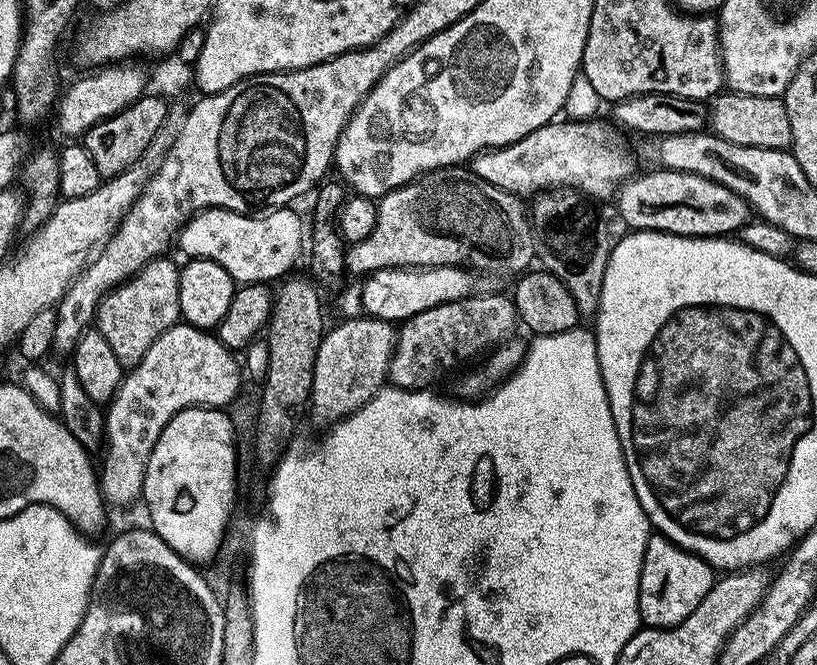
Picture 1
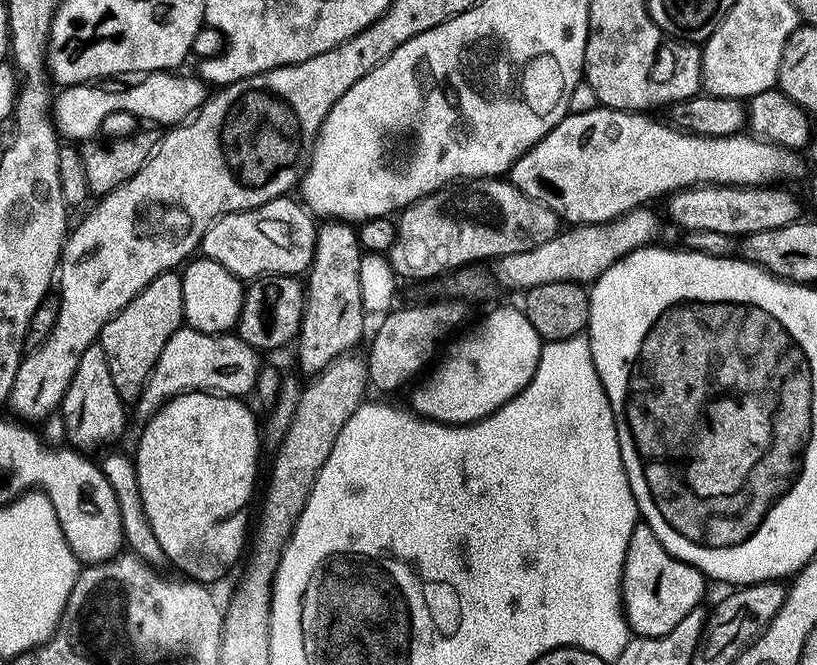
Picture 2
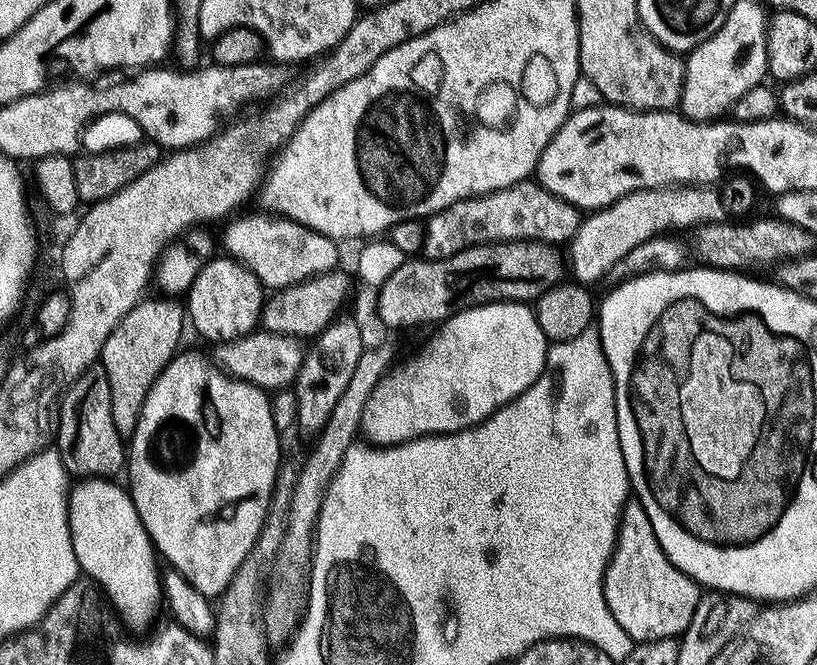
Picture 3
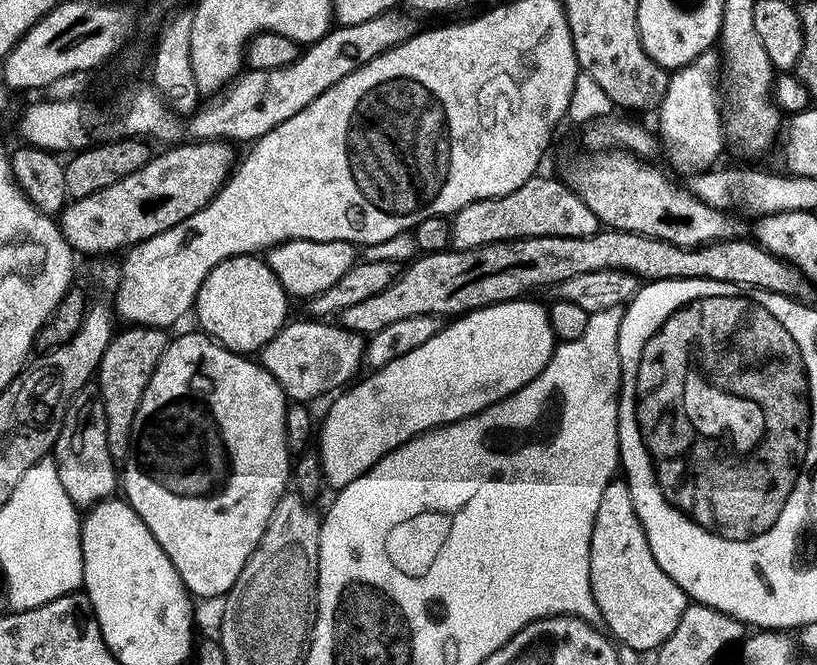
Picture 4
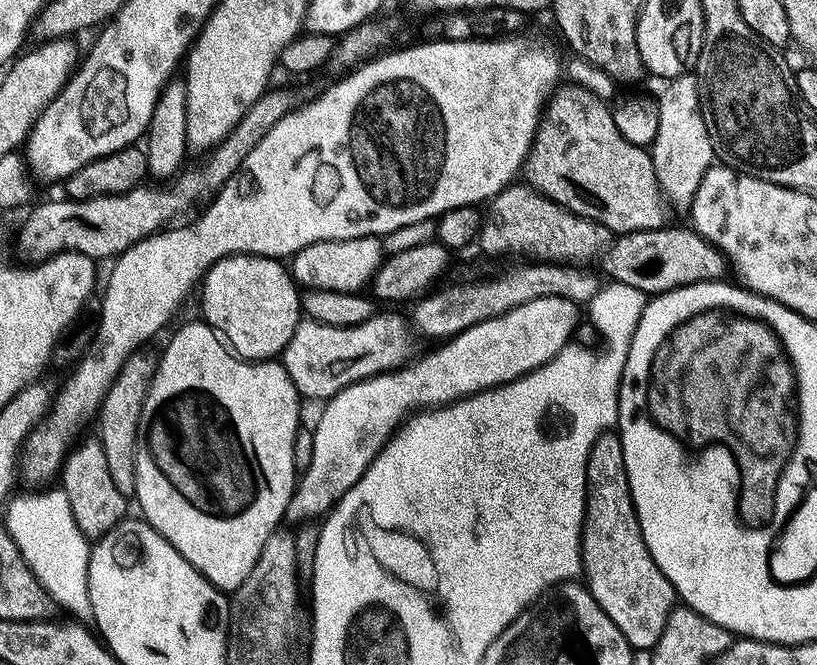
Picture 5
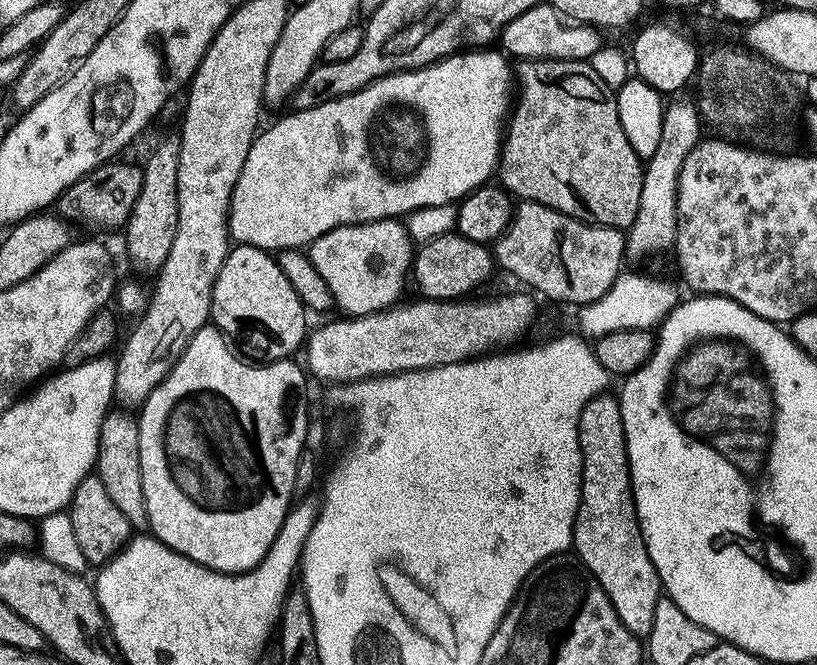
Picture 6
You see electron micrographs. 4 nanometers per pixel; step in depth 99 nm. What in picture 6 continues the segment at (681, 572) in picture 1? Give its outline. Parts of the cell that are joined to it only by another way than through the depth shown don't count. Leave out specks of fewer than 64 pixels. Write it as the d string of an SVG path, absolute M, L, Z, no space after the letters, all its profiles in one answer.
M608 395L595 396L580 415L580 455L584 458L584 471L574 518L572 548L576 559L610 598L622 626L637 638L644 638L654 622L656 603L662 598L662 585L636 513L632 471L628 465L628 439L624 433L620 402L615 395Z

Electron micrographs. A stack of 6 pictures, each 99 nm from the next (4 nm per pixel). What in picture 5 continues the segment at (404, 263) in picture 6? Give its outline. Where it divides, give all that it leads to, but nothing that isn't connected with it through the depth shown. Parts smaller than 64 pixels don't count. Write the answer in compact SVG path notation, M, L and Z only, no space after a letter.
M363 236L349 240L323 240L306 246L290 260L292 279L297 285L309 289L325 288L326 291L363 293L384 263L386 251L377 237Z

